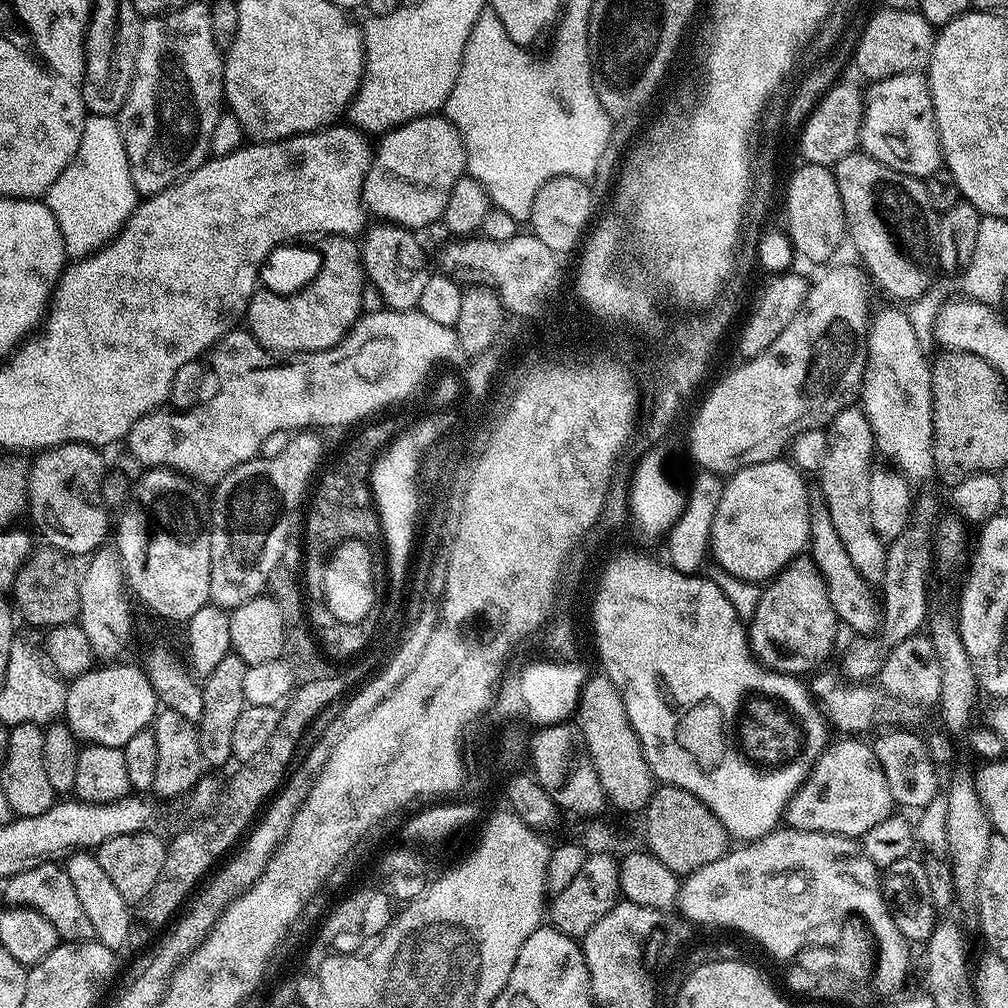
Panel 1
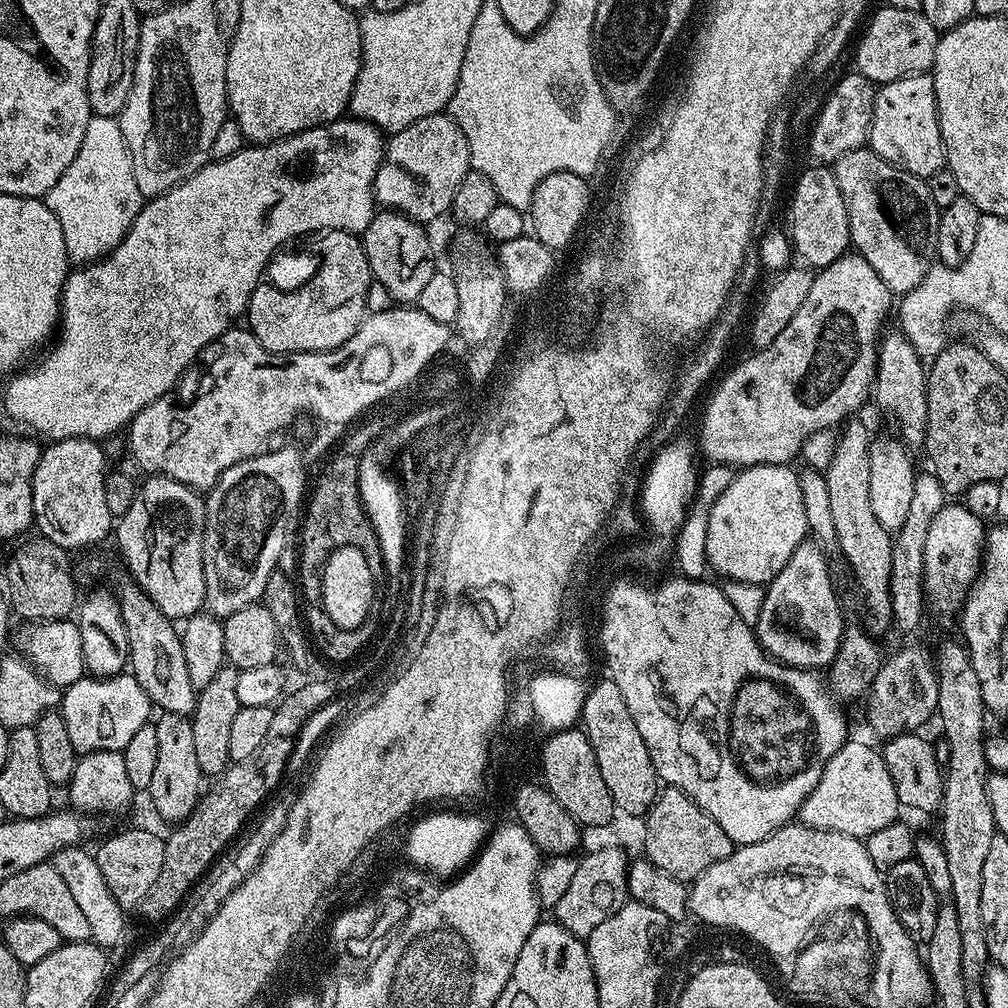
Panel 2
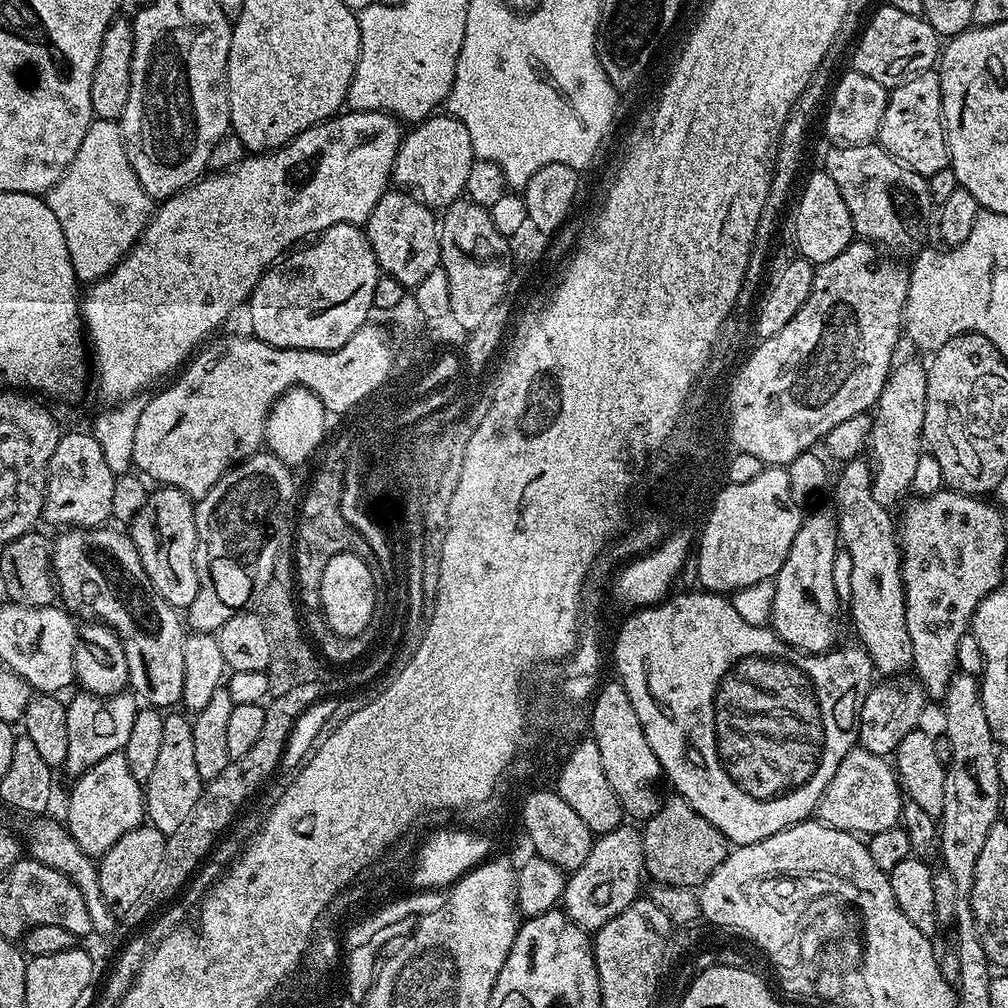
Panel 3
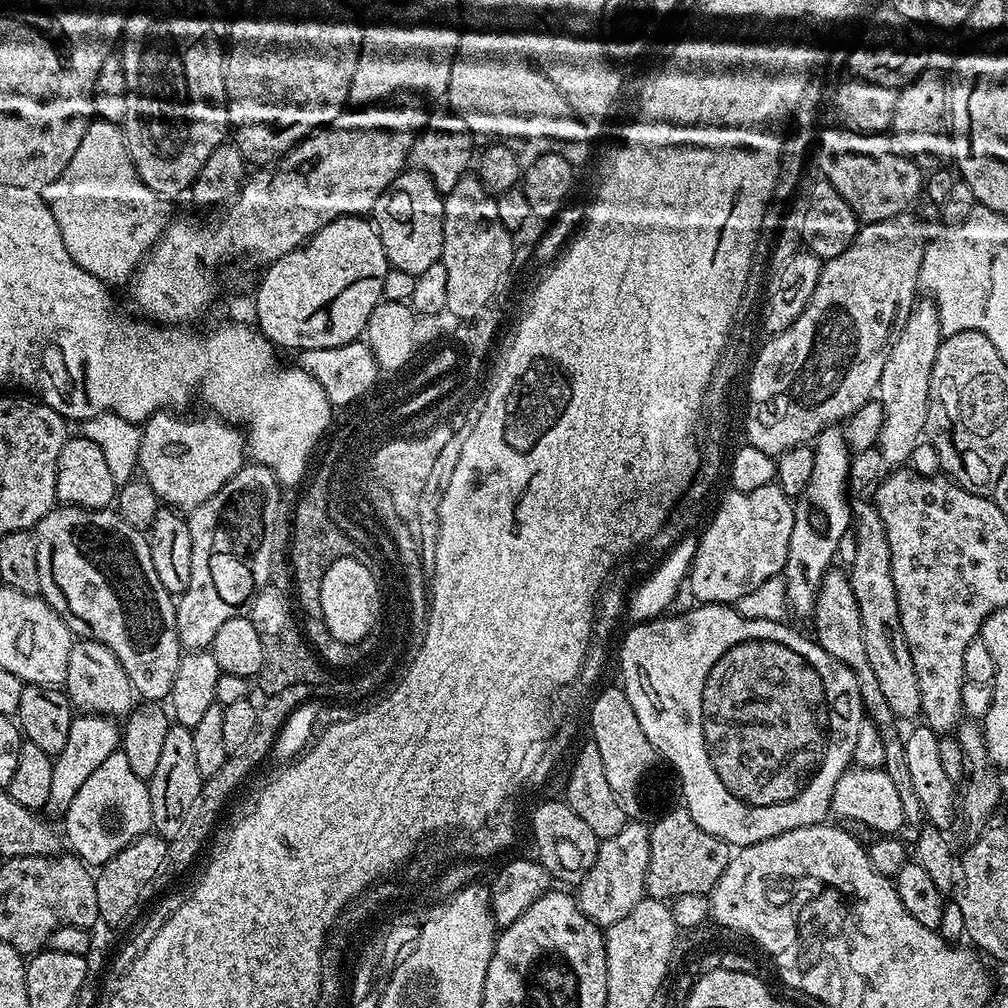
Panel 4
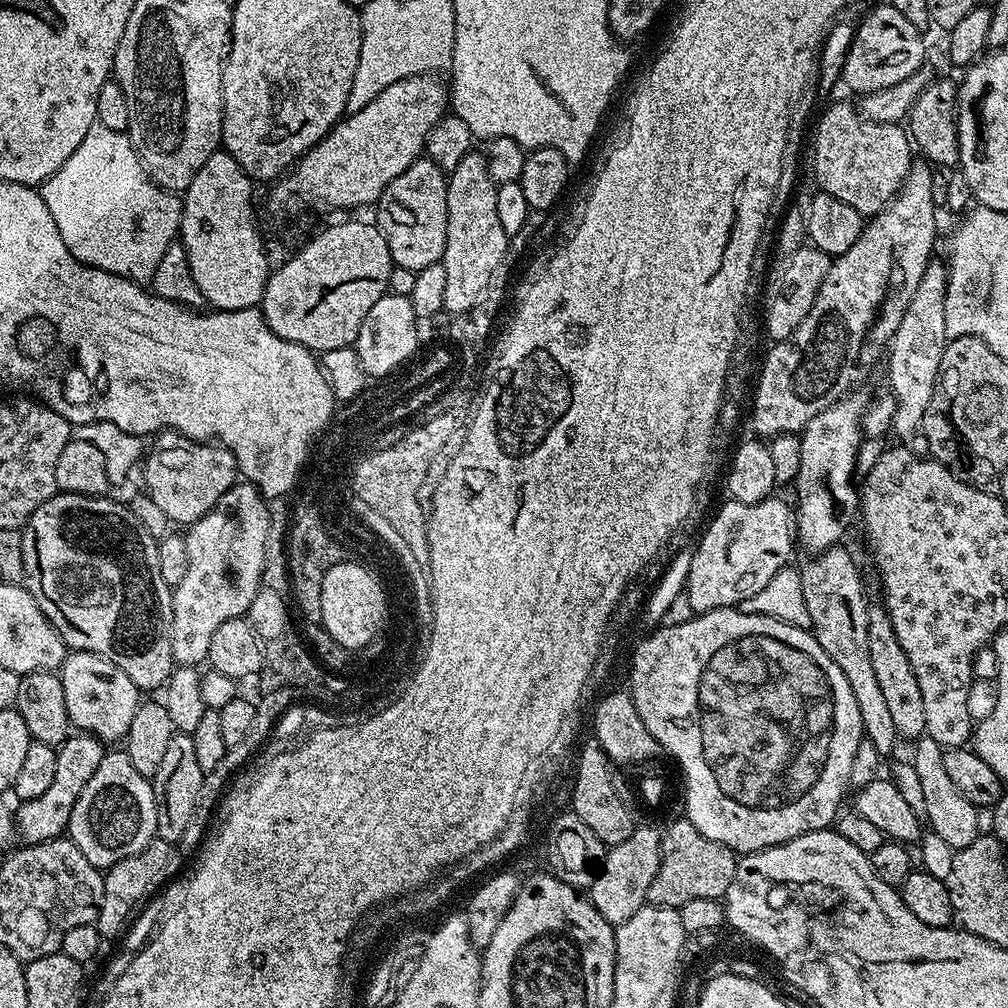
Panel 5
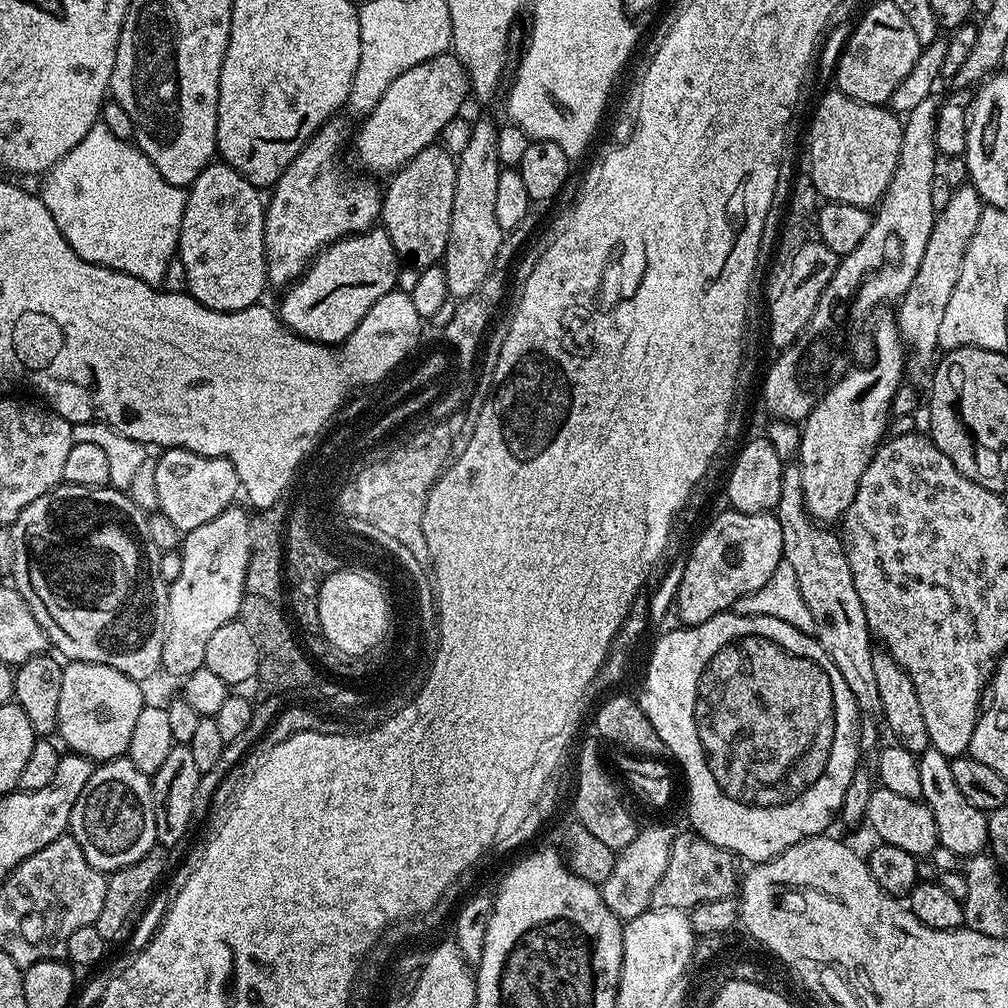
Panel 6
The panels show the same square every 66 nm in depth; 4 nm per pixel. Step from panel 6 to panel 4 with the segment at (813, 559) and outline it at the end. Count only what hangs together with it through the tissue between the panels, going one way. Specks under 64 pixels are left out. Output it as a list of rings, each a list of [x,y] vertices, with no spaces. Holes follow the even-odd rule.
[[[836,566],[829,568],[820,583],[820,589],[816,595],[816,609],[812,611],[811,615],[814,621],[816,620],[814,639],[822,646],[822,650],[826,650],[826,654],[830,654],[830,658],[845,664],[858,678],[858,690],[864,703],[867,719],[875,724],[884,740],[883,770],[897,789],[905,823],[916,830],[923,827],[926,821],[921,803],[914,792],[914,785],[911,783],[903,739],[899,735],[896,736],[894,728],[897,723],[896,715],[890,710],[890,705],[886,703],[886,694],[882,694],[882,690],[878,686],[878,678],[874,678],[874,669],[870,666],[870,658],[866,658],[866,642],[862,642],[862,614],[858,614],[858,598],[854,598],[849,573],[847,571],[839,572],[838,568]]]

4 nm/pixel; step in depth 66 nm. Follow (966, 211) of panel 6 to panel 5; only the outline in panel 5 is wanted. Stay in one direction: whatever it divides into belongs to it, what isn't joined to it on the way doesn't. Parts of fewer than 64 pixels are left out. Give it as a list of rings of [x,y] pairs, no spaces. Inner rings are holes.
[[[930,262],[922,274],[922,282],[918,282],[918,290],[914,290],[914,298],[910,298],[910,306],[898,317],[900,324],[892,336],[892,345],[888,348],[888,384],[890,393],[897,400],[897,413],[891,424],[891,431],[902,438],[909,438],[921,431],[924,415],[930,406],[930,398],[934,394],[934,386],[938,378],[938,370],[942,366],[944,347],[949,342],[946,334],[946,286],[948,285],[948,269],[943,263]]]

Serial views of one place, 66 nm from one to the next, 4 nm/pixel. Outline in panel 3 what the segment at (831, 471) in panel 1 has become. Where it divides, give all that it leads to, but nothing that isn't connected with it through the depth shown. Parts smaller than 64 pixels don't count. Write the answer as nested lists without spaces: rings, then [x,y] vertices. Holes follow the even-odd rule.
[[[857,458],[857,459],[851,459],[851,460],[847,461],[847,463],[845,463],[843,465],[843,467],[841,467],[844,469],[841,470],[840,477],[838,477],[836,480],[836,508],[834,507],[834,515],[836,517],[836,530],[838,533],[838,540],[839,540],[839,543],[842,545],[843,551],[844,551],[844,548],[846,551],[848,551],[848,564],[850,567],[852,567],[852,569],[850,569],[848,572],[848,588],[850,591],[852,591],[852,601],[849,602],[848,608],[850,611],[852,611],[852,624],[854,627],[856,627],[856,636],[857,637],[855,636],[855,639],[858,641],[860,647],[864,648],[866,650],[866,654],[870,658],[870,662],[872,663],[873,669],[875,669],[875,671],[877,673],[879,673],[879,675],[881,672],[881,674],[882,674],[881,677],[900,678],[900,677],[903,677],[905,675],[905,673],[907,673],[904,671],[906,671],[906,670],[909,671],[909,669],[912,668],[912,643],[910,642],[910,630],[906,630],[906,602],[904,601],[904,579],[902,578],[902,574],[900,573],[900,545],[898,543],[898,528],[897,528],[897,525],[894,523],[894,516],[893,516],[893,520],[892,520],[891,515],[893,513],[891,511],[889,511],[889,509],[882,507],[882,505],[880,505],[878,502],[874,502],[874,494],[872,493],[873,469],[870,467],[869,461],[867,459],[865,459],[865,460],[866,461],[864,461],[864,458]]]

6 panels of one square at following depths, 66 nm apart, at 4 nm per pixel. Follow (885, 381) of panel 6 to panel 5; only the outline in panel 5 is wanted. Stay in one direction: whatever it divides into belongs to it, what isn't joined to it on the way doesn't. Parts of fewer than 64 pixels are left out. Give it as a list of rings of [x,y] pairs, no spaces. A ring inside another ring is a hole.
[[[860,390],[832,404],[818,418],[810,418],[810,422],[800,436],[802,442],[802,466],[798,466],[798,474],[794,481],[796,488],[796,508],[800,513],[794,516],[794,536],[808,554],[819,554],[828,548],[835,548],[841,543],[844,531],[852,524],[852,516],[858,512],[858,488],[852,485],[852,475],[856,472],[856,455],[860,452],[862,441],[861,420],[864,416],[866,399]]]

